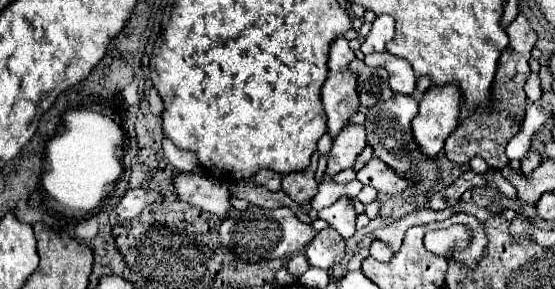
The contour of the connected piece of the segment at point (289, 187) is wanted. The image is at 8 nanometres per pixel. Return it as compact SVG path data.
M318 152L312 156L312 162L304 172L292 172L292 174L284 176L282 190L288 196L292 196L292 200L296 200L298 204L310 202L318 192L318 182L314 180L316 164L318 164Z

